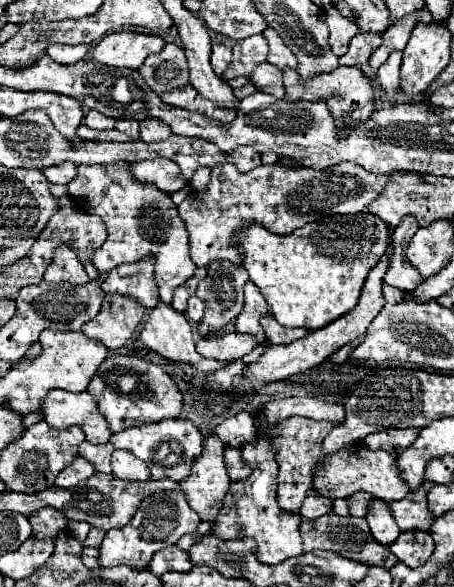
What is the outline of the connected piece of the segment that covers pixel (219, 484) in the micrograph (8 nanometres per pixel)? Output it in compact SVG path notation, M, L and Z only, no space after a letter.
M215 436L205 438L205 452L193 462L191 474L179 482L185 490L189 506L201 520L215 520L223 498L231 486L227 466L223 460L225 444Z

